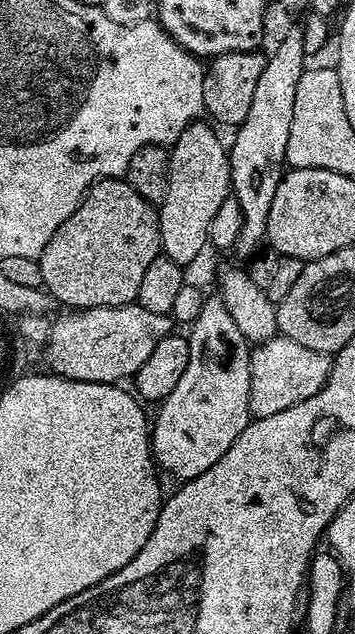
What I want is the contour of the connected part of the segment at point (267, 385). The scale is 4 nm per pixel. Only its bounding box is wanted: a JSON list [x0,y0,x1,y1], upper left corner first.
[250,334,333,418]

